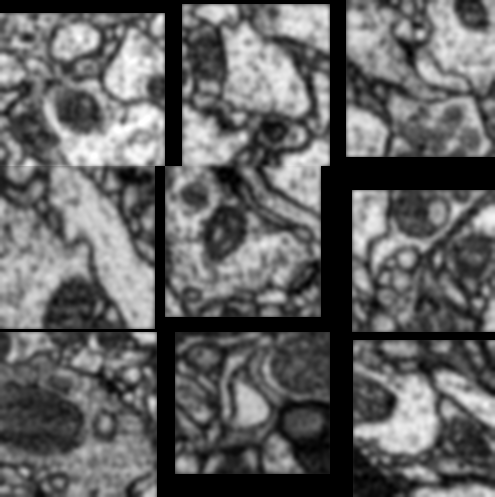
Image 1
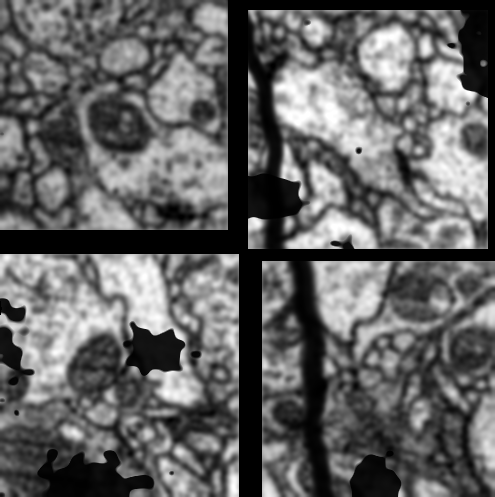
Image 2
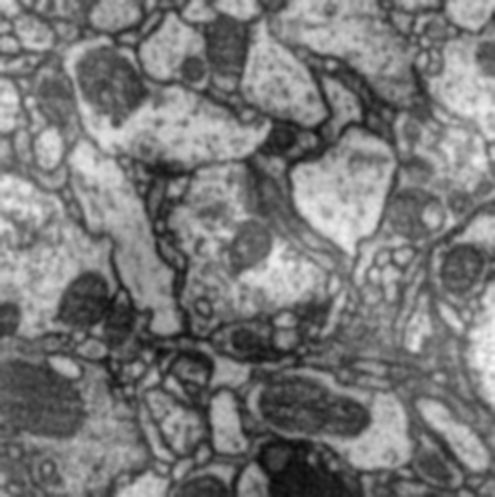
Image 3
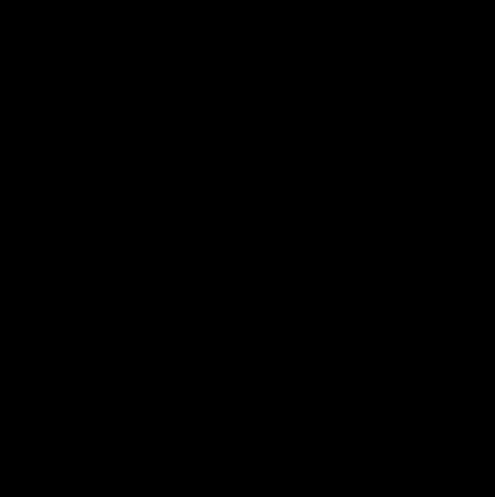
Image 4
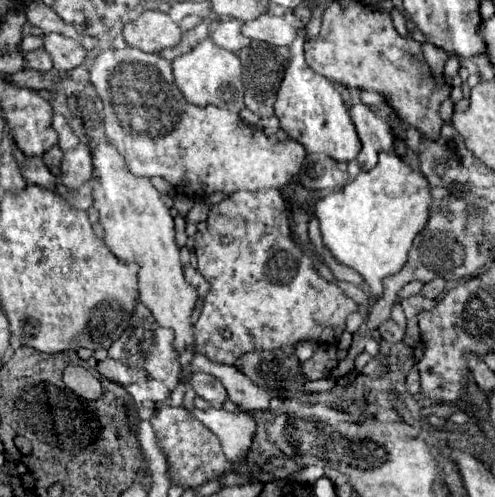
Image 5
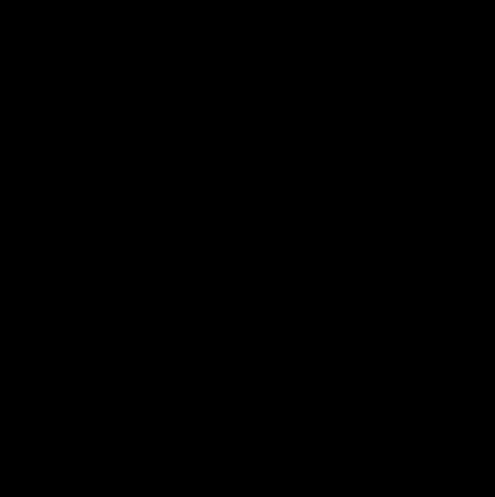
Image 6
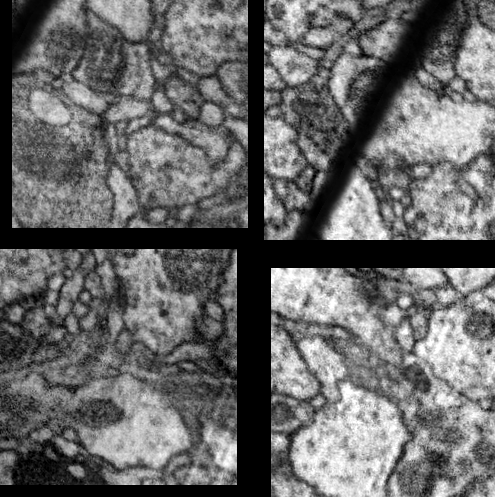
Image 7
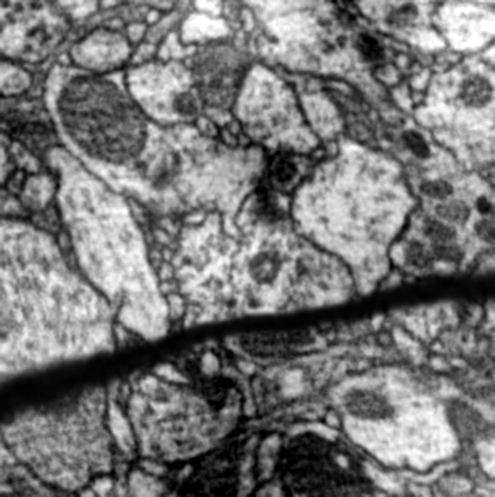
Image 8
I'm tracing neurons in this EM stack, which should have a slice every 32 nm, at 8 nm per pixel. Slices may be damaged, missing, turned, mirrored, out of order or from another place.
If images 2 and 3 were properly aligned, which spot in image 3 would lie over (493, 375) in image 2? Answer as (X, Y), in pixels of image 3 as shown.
(484, 292)

